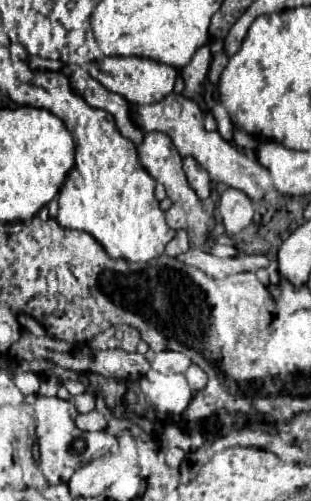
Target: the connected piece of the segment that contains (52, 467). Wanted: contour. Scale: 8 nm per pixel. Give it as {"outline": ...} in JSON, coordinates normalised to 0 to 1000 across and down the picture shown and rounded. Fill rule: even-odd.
{"outline":[[[116,790],[109,822],[116,822],[116,870],[129,894],[129,938],[154,966],[219,962],[264,926],[379,898],[373,882],[354,878],[347,870],[322,862],[264,862],[238,850],[244,814],[232,810],[232,798],[199,798],[186,790],[174,794]]]}

